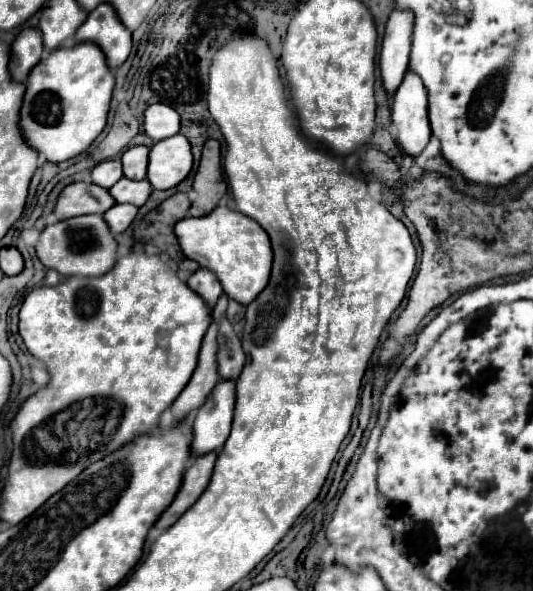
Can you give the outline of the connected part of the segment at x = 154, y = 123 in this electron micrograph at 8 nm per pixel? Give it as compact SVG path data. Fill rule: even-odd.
M153 103L145 109L143 129L153 141L167 139L179 133L179 115L175 113L175 109L171 109L171 105Z

